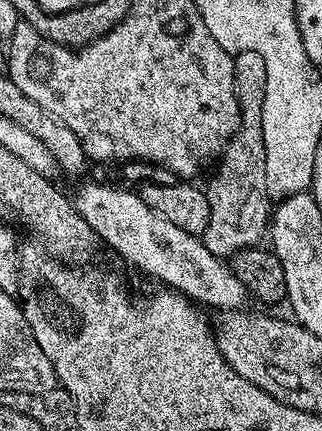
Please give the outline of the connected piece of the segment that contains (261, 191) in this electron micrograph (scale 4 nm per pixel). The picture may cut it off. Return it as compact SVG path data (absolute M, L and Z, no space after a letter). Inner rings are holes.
M240 51L234 56L235 96L239 99L240 121L234 137L217 160L215 176L205 183L209 201L209 225L202 233L209 253L234 257L238 251L258 247L269 231L269 196L266 191L266 153L262 140L261 109L267 96L265 61L256 51Z

